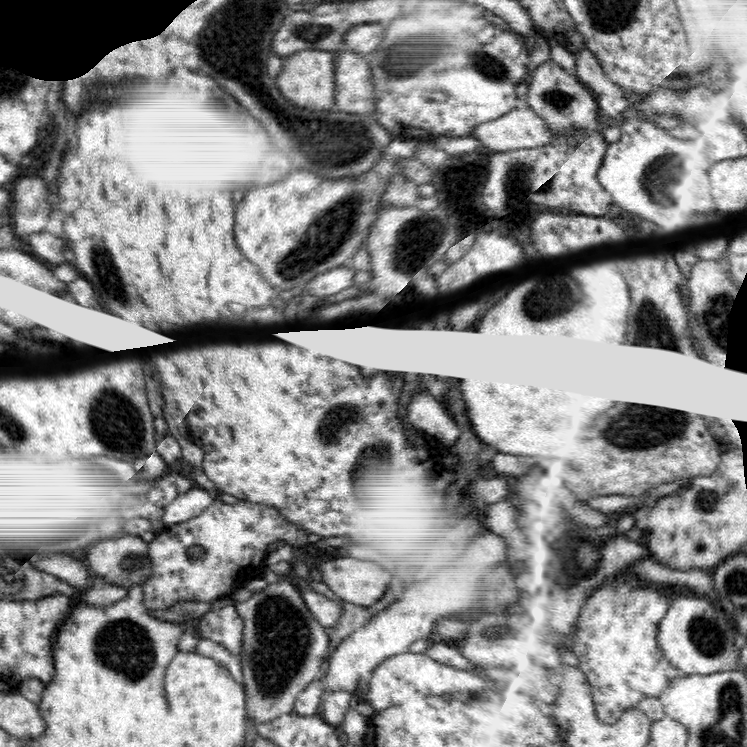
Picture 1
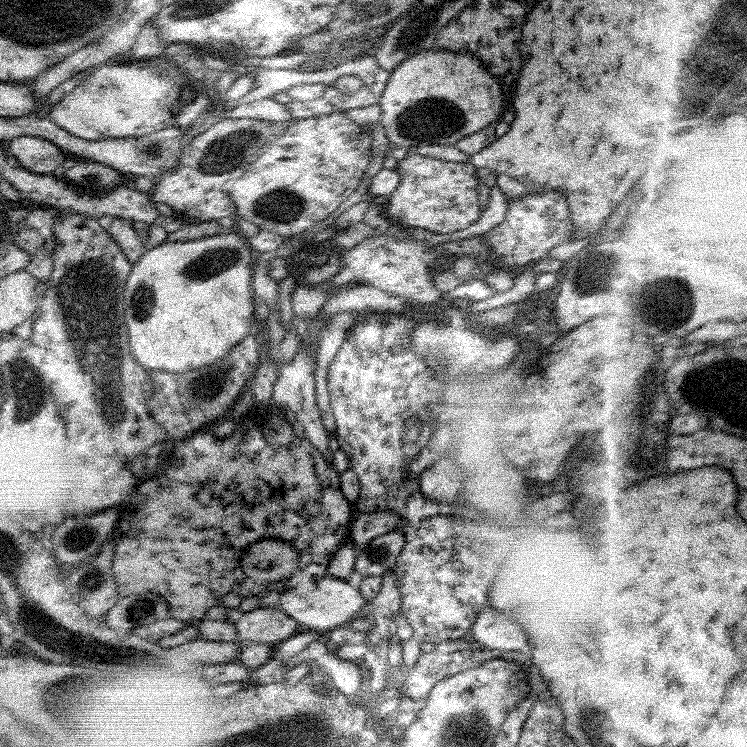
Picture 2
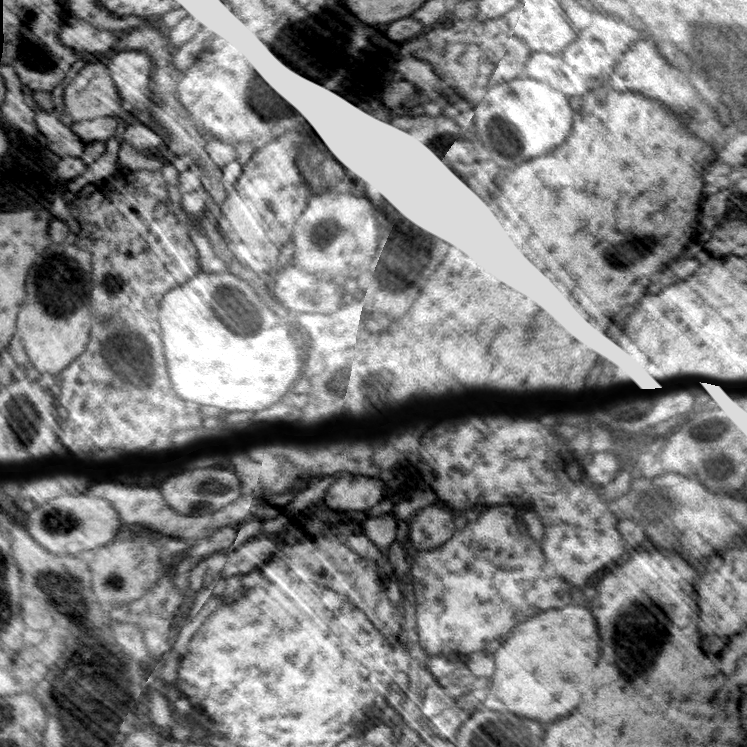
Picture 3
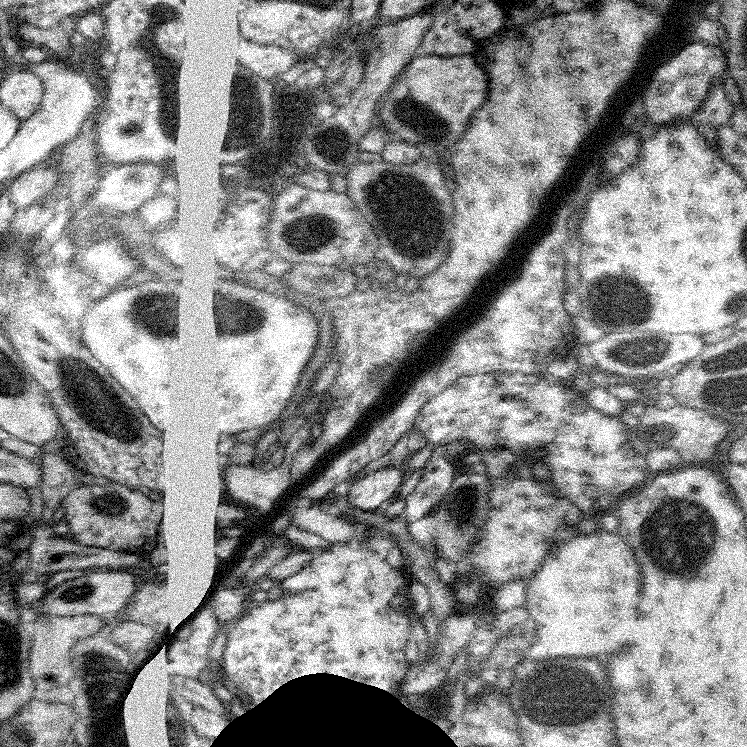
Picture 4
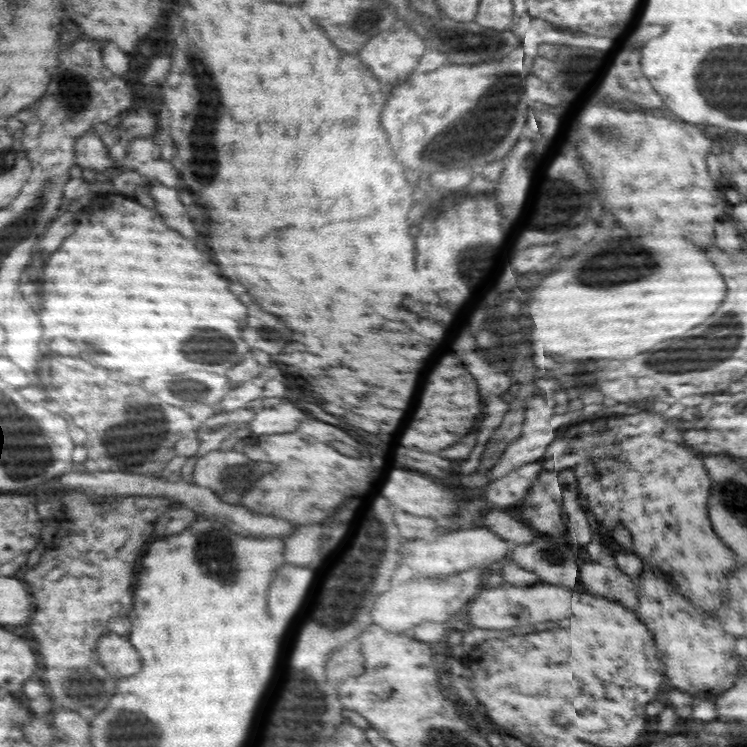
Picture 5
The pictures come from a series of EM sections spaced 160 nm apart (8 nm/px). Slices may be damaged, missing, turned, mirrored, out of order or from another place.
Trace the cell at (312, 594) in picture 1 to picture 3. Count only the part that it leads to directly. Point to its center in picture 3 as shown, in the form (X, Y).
(432, 525)

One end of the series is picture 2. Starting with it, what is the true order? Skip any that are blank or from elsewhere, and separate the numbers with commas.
2, 5, 1, 4, 3

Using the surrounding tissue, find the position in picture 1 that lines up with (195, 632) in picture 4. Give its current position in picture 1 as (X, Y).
(584, 726)

